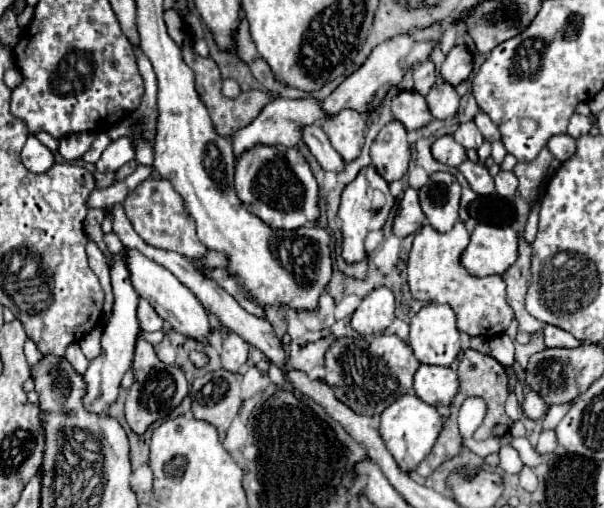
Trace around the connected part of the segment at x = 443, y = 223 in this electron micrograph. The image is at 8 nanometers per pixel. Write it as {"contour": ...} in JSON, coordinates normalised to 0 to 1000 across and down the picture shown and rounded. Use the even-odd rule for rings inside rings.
{"contour":[[[740,339],[714,343],[710,358],[694,374],[694,390],[710,441],[724,457],[743,457],[750,441],[760,433],[757,413],[763,366],[750,343]]]}

